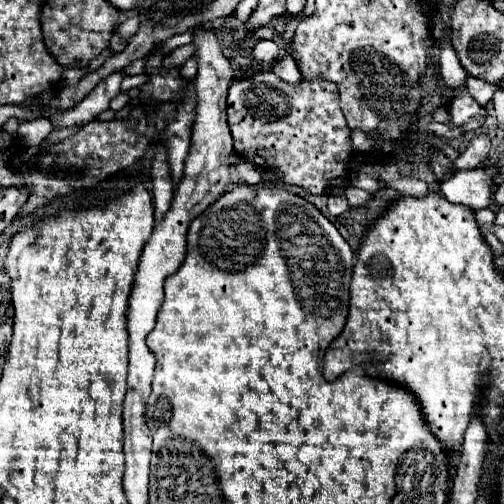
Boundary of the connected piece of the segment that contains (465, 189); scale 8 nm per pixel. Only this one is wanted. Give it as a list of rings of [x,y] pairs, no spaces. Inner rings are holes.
[[[496,164],[474,170],[458,170],[452,178],[440,182],[440,192],[444,192],[444,196],[454,204],[464,204],[472,210],[488,208],[496,188],[496,174],[500,174]]]

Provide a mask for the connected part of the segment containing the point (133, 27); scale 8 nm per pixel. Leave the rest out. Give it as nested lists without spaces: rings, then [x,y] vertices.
[[[132,16],[132,18],[128,18],[126,22],[122,22],[122,24],[120,24],[118,34],[120,34],[122,38],[130,38],[130,36],[132,36],[132,34],[138,30],[138,26],[140,26],[138,16]]]

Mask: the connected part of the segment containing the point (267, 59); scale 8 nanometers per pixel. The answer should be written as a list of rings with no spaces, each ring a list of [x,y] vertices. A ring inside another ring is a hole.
[[[258,40],[252,48],[252,58],[258,66],[270,68],[280,56],[280,48],[276,46],[274,40]]]

